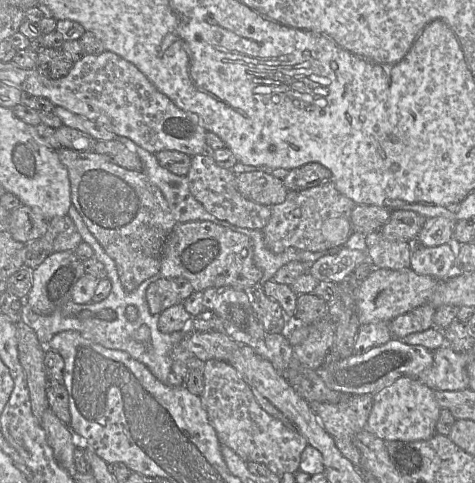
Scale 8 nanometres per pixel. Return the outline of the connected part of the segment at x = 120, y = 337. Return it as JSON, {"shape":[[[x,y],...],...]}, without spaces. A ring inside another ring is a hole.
{"shape":[[[71,205],[68,215],[74,222],[83,242],[91,246],[94,258],[101,262],[106,270],[107,278],[111,282],[111,291],[107,298],[100,302],[76,304],[72,300],[58,308],[50,315],[38,315],[28,309],[23,301],[22,321],[31,327],[39,342],[47,348],[50,340],[58,333],[68,330],[77,331],[84,338],[89,339],[108,349],[121,350],[128,353],[132,358],[144,364],[150,372],[163,384],[169,385],[169,375],[172,372],[172,352],[178,342],[182,341],[182,334],[166,334],[159,330],[159,315],[150,313],[146,299],[146,290],[151,283],[161,278],[158,273],[143,281],[137,289],[126,292],[121,285],[115,262],[104,251],[100,243],[90,233],[78,211]],[[133,305],[138,310],[137,320],[131,322],[125,316],[126,307]]]}

